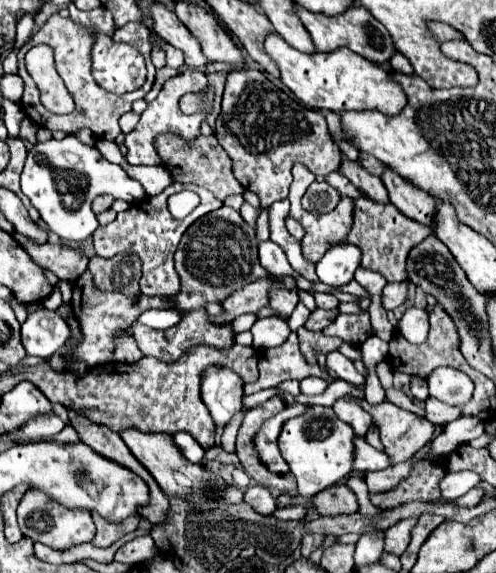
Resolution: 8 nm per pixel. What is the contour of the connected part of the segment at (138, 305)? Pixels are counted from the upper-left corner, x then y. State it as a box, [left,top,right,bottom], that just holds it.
[72,271,174,367]

